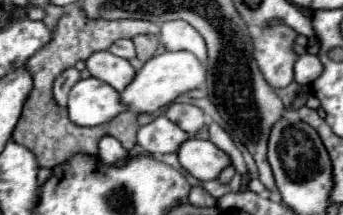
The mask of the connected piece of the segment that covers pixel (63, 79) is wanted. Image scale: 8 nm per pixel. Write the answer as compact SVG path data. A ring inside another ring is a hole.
M70 67L66 69L56 81L54 81L54 101L60 105L60 107L66 107L66 101L68 101L68 93L70 89L74 87L74 83L80 81L80 71Z

